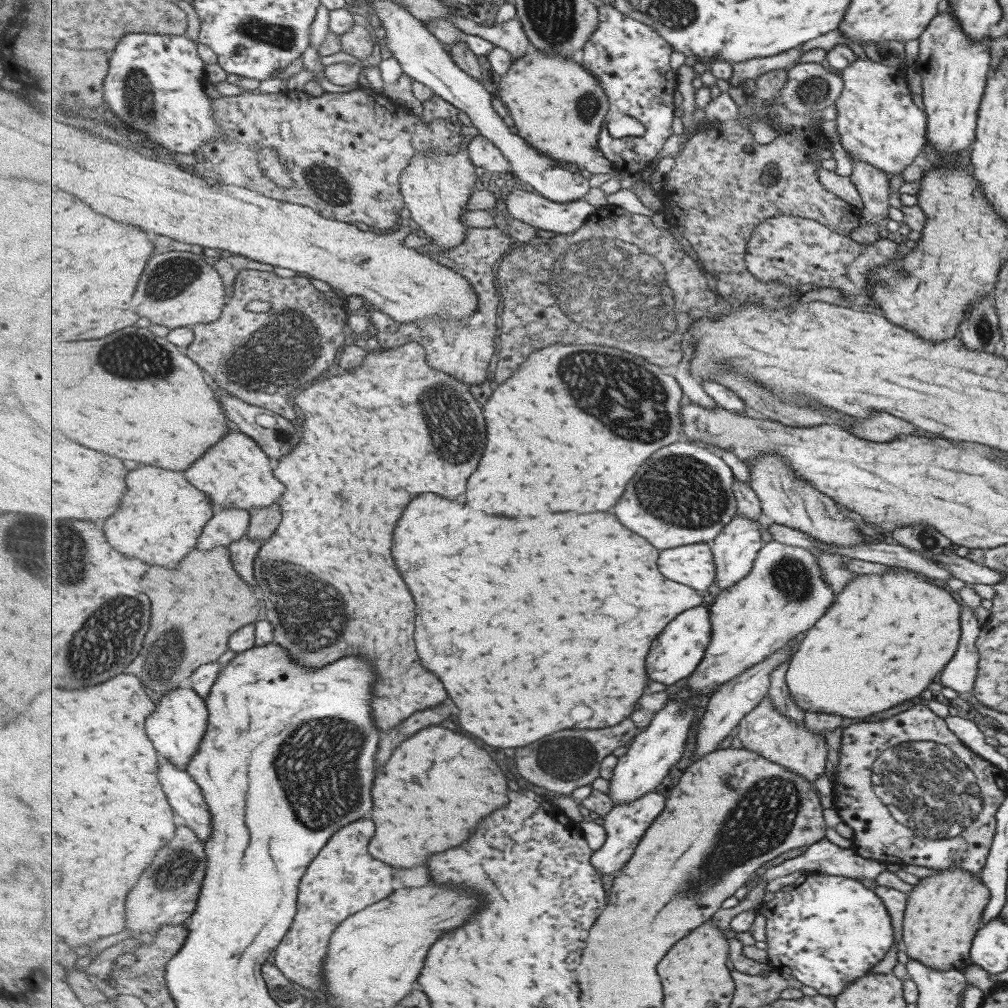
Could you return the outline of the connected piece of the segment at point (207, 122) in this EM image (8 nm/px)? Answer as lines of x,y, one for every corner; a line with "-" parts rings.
133,33
123,36
117,44
114,54
110,59
110,71
105,79
105,100
107,102
106,108
109,108
114,112
115,116
122,120
127,127
131,127
145,135
145,138
149,138
151,142
156,143
161,148
166,148
170,152
179,152
179,154
192,154
197,152
201,146
205,146
207,142
213,142
217,138
223,138
225,140
225,132
221,129
221,122
215,118
215,110
213,110
213,100
207,94
205,90
205,83
207,78
207,72
205,72
205,62
201,60
199,52
197,52
197,39
189,39
187,35
162,35
159,33

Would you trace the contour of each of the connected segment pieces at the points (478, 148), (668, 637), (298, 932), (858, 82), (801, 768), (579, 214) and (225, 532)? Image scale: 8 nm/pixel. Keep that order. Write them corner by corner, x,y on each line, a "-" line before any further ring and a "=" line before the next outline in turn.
481,134
471,140
469,152
476,166
489,172
507,172
512,169
503,151
492,140
=
699,605
683,612
661,634
661,640
657,640
657,644
653,644
653,656
649,656
649,676
653,676
653,681
661,682
664,685
675,684
675,682
691,676
708,654
707,648
711,644
712,635
711,608
=
359,820
357,824
349,824
333,834
325,852
317,856
317,860
309,866
309,872
301,880
301,892
297,902
297,920
285,936
285,944
277,947
274,954
274,964
293,982
313,992
325,990
325,969
323,964
329,954
331,934
335,928
357,914
359,910
381,902
391,896
393,886
393,868
369,852
369,842
375,836
375,822
=
855,58
855,62
839,72
842,89
834,102
841,148
851,161
865,162
885,172
887,177
901,174
926,142
925,113
913,103
903,72
901,66
885,66
867,58
=
769,694
763,698
761,704
757,705
742,721
738,729
738,737
742,746
747,750
753,750
767,760
781,764
789,768
795,774
801,774
809,784
813,784
825,768
825,742
821,734
809,732
809,726
799,724
789,716
783,716
781,710
775,708
775,700
769,698
=
518,189
507,197
504,209
516,219
541,230
557,232
557,235
569,235
579,230
598,210
586,199
563,204
553,202
536,192
=
241,508
217,509
215,516
209,522
209,528
205,528
205,536
201,536
199,550
209,552
217,546
230,547
233,542
241,540
248,534
251,525
250,518
249,510
241,510

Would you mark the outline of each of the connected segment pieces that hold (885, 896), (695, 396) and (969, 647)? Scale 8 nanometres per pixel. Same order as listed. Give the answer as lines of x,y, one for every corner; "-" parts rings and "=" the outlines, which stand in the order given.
878,885
873,892
880,899
887,915
891,918
893,942
897,946
897,952
901,952
901,950
904,950
901,920
905,911
908,894
898,892
894,888
885,888
=
686,353
685,358
677,365
671,365
673,376
677,376
677,380
680,381
680,386
684,390
685,399
699,405
703,405
704,408
719,408
719,404
715,402
702,386
700,379
696,379
691,374
691,359
690,354
=
969,585
959,589
958,594
962,601
959,610
960,634
958,645
949,664
941,670
941,676
935,685
955,690
957,693
971,693
978,672
977,658
979,658
974,642
981,629
981,625
977,623
973,612
975,608
980,606
981,597

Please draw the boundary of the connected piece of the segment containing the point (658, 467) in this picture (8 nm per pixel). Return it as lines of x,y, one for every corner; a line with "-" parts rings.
682,439
653,454
653,460
649,460
649,464
637,472
637,480
629,484
629,492
625,492
625,500
617,504
615,514
621,524
645,536
661,550
711,543
738,516
733,484
735,474
723,458
702,445

